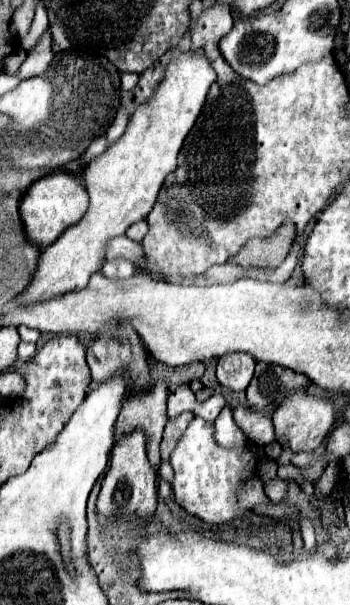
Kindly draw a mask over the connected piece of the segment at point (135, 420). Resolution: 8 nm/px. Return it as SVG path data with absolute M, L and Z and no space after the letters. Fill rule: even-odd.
M156 382L148 392L126 398L120 416L116 418L116 440L128 436L134 430L142 430L146 434L146 454L154 470L160 466L158 446L166 424L166 398L166 384Z

